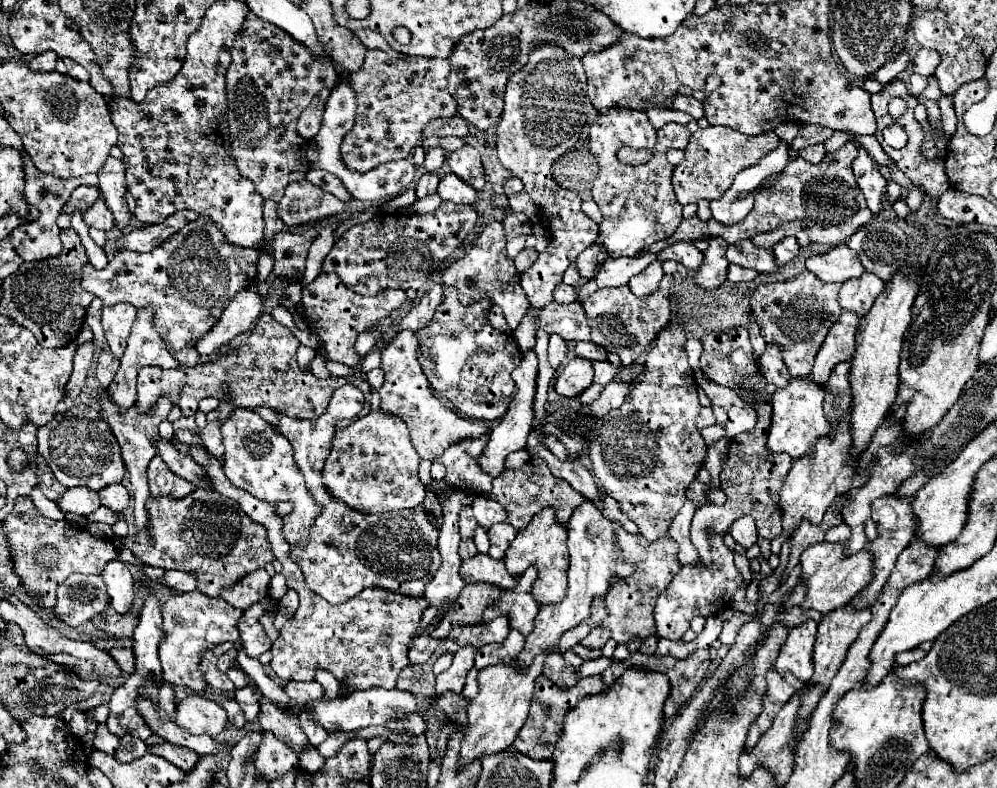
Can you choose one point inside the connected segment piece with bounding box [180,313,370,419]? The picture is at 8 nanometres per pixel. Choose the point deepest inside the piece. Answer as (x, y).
(263, 372)

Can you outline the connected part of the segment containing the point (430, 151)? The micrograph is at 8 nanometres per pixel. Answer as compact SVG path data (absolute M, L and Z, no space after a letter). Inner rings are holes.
M426 147L424 151L426 151L426 161L424 161L426 171L436 173L444 163L444 149L442 147Z

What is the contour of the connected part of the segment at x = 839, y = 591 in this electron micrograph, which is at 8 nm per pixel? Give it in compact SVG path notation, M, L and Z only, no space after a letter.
M844 543L812 545L802 553L800 565L802 573L798 579L806 583L806 597L800 603L802 611L816 609L820 613L830 613L840 609L854 593L858 593L858 589L862 589L862 585L866 585L866 581L870 581L870 553L862 549L856 555L844 555Z

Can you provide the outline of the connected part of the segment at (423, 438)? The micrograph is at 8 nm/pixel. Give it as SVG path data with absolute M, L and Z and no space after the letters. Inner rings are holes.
M412 331L398 333L398 337L394 337L388 343L388 347L382 351L380 369L384 371L384 385L378 391L380 409L388 415L400 417L408 425L412 445L416 447L416 453L422 459L434 461L450 445L464 441L464 439L480 439L482 435L490 433L490 427L484 421L464 419L456 415L452 409L448 409L446 405L442 405L436 395L432 395L426 375L422 373L422 367L418 363L418 339L414 339Z

